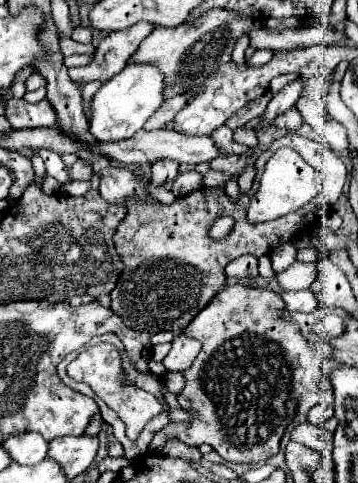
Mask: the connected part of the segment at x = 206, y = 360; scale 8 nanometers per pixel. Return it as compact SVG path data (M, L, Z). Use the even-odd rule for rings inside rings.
M227 285L209 301L201 315L197 315L197 319L183 329L183 335L189 335L201 343L201 353L193 367L183 373L187 385L177 399L183 409L196 410L197 417L189 423L169 423L153 437L149 451L161 451L167 437L179 437L189 447L207 443L231 463L261 463L277 455L279 441L287 425L293 421L299 401L312 401L312 397L316 397L317 404L320 402L322 393L318 382L322 363L325 359L336 359L329 351L315 350L314 345L303 339L293 323L277 319L277 311L283 307L285 303L277 293L269 289L251 289L245 285Z

